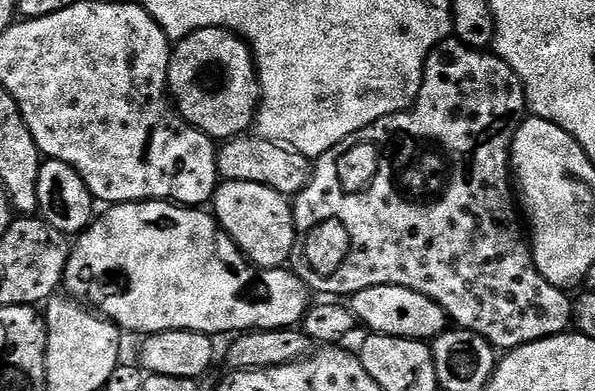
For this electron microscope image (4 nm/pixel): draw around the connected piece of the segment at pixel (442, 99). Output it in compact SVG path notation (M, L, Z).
M455 37L439 43L428 54L428 60L424 66L424 80L410 113L382 117L366 129L346 137L341 143L334 145L334 149L330 149L315 160L312 180L308 182L306 189L295 196L292 203L296 240L290 260L291 270L295 271L296 276L307 285L309 292L316 294L317 291L320 297L344 297L340 295L351 297L362 293L362 289L374 289L374 285L398 285L406 289L414 289L414 293L422 293L430 297L430 301L437 303L457 328L478 333L487 343L505 352L513 351L516 347L539 339L548 340L555 335L565 334L573 322L573 300L571 298L568 300L569 296L565 292L550 285L550 281L546 281L546 277L538 273L525 228L523 231L519 221L516 220L518 203L514 198L510 164L512 142L525 111L524 87L520 84L520 78L514 73L514 69L506 65L506 61L502 61L494 53L470 49Z

